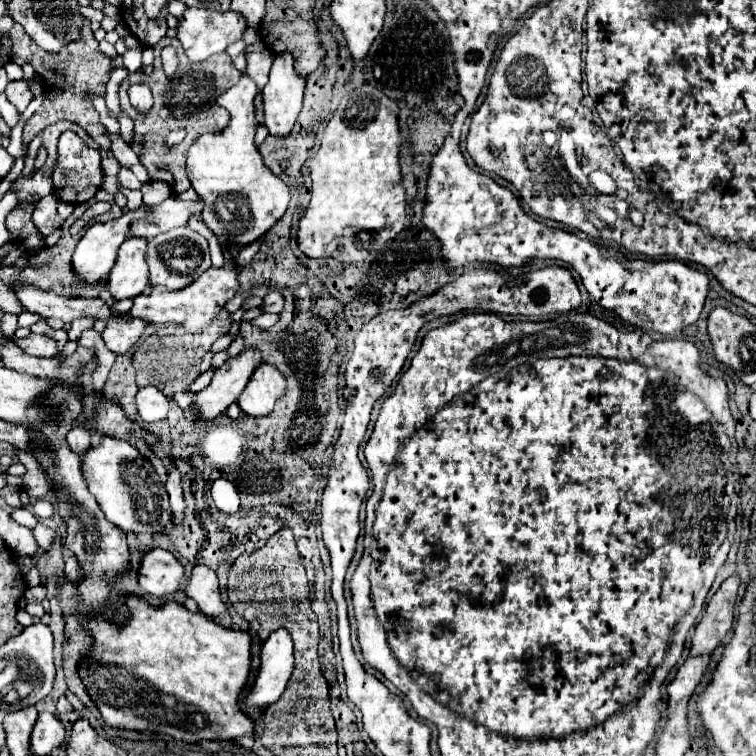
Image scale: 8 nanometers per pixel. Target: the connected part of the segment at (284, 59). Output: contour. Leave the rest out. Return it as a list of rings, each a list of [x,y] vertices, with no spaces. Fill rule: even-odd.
[[[282,52],[274,56],[270,82],[262,90],[264,126],[272,136],[286,136],[302,108],[306,78],[294,70],[294,56]]]

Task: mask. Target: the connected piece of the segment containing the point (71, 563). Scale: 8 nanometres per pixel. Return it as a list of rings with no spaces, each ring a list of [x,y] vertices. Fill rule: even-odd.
[[[68,558],[68,560],[66,560],[64,574],[66,574],[66,580],[68,580],[68,582],[76,582],[76,580],[80,578],[80,568],[78,568],[76,558]]]

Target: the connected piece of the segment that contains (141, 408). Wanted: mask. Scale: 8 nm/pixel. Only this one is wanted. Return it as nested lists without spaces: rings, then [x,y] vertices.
[[[146,386],[138,390],[136,404],[138,404],[138,414],[144,422],[158,422],[168,416],[170,398],[164,396],[164,392],[160,392],[156,386]]]

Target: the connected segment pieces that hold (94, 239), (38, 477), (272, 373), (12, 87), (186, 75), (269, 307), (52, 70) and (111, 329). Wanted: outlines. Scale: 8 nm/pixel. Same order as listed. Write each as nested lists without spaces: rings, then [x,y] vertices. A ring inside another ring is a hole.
[[[142,204],[138,206],[136,210],[126,210],[120,218],[116,220],[108,220],[108,222],[94,222],[86,234],[82,236],[82,240],[78,242],[74,254],[72,254],[72,264],[74,264],[74,270],[80,274],[80,278],[84,278],[86,282],[94,284],[96,280],[108,276],[108,272],[112,270],[114,262],[116,262],[116,252],[120,248],[120,244],[128,238],[128,226],[132,224],[132,220],[138,220],[140,216],[146,216],[148,212],[152,210],[152,206],[148,204]]]
[[[16,450],[16,452],[18,452],[20,462],[26,466],[22,490],[24,490],[30,498],[36,498],[36,500],[48,496],[48,492],[50,492],[50,482],[48,482],[48,478],[46,478],[46,472],[38,466],[36,458],[34,458],[30,452],[22,452],[22,450]]]
[[[260,364],[238,398],[240,408],[250,416],[268,416],[274,404],[286,394],[286,378],[272,364]]]
[[[18,80],[18,82],[8,82],[6,86],[6,98],[18,108],[18,112],[24,112],[26,106],[32,100],[32,92],[28,90],[28,84]]]
[[[164,38],[160,40],[156,46],[154,46],[154,54],[156,54],[156,64],[154,64],[154,72],[152,74],[128,74],[124,78],[124,82],[120,84],[120,104],[122,104],[122,110],[134,120],[134,142],[132,142],[132,150],[138,154],[140,162],[144,164],[144,168],[148,170],[150,174],[150,180],[164,180],[170,184],[170,188],[174,188],[172,192],[178,194],[178,192],[184,192],[186,186],[190,186],[186,174],[178,174],[182,170],[182,158],[178,156],[180,152],[168,152],[168,146],[166,146],[166,136],[168,132],[172,130],[186,130],[186,136],[200,136],[204,132],[220,132],[230,120],[230,114],[228,110],[224,110],[222,106],[216,104],[216,80],[240,80],[240,72],[232,66],[232,60],[230,56],[226,54],[218,54],[218,56],[212,56],[204,62],[190,62],[188,56],[180,58],[180,64],[194,64],[194,72],[176,72],[172,78],[166,78],[162,68],[160,68],[160,62],[158,62],[158,54],[164,46],[174,46],[176,50],[182,48],[178,44],[178,40],[170,40],[170,38]],[[198,64],[204,64],[206,68],[206,78],[210,78],[212,82],[212,98],[200,102],[198,100]],[[132,84],[146,84],[150,90],[152,90],[152,96],[154,96],[154,106],[150,108],[148,114],[140,114],[132,104],[130,104],[130,98],[128,98],[128,88]],[[160,136],[164,136],[164,148],[160,148]],[[170,172],[170,174],[166,174]]]
[[[272,290],[266,298],[264,298],[264,306],[262,306],[266,312],[282,312],[284,308],[284,298],[278,290]]]
[[[14,24],[10,36],[14,40],[12,61],[20,66],[25,63],[32,65],[36,76],[40,76],[40,80],[44,82],[44,90],[46,90],[42,106],[24,124],[22,136],[36,136],[46,126],[58,120],[72,120],[78,122],[102,150],[110,150],[110,138],[106,126],[100,122],[100,114],[94,112],[92,100],[94,96],[106,96],[106,82],[112,70],[112,58],[104,56],[98,50],[98,42],[94,40],[92,32],[84,32],[80,42],[64,46],[56,57],[38,47],[20,24]]]
[[[112,320],[106,324],[102,338],[104,338],[108,350],[114,352],[116,356],[120,356],[120,354],[126,354],[138,342],[144,328],[146,328],[146,324],[142,320],[132,320],[132,322]]]

